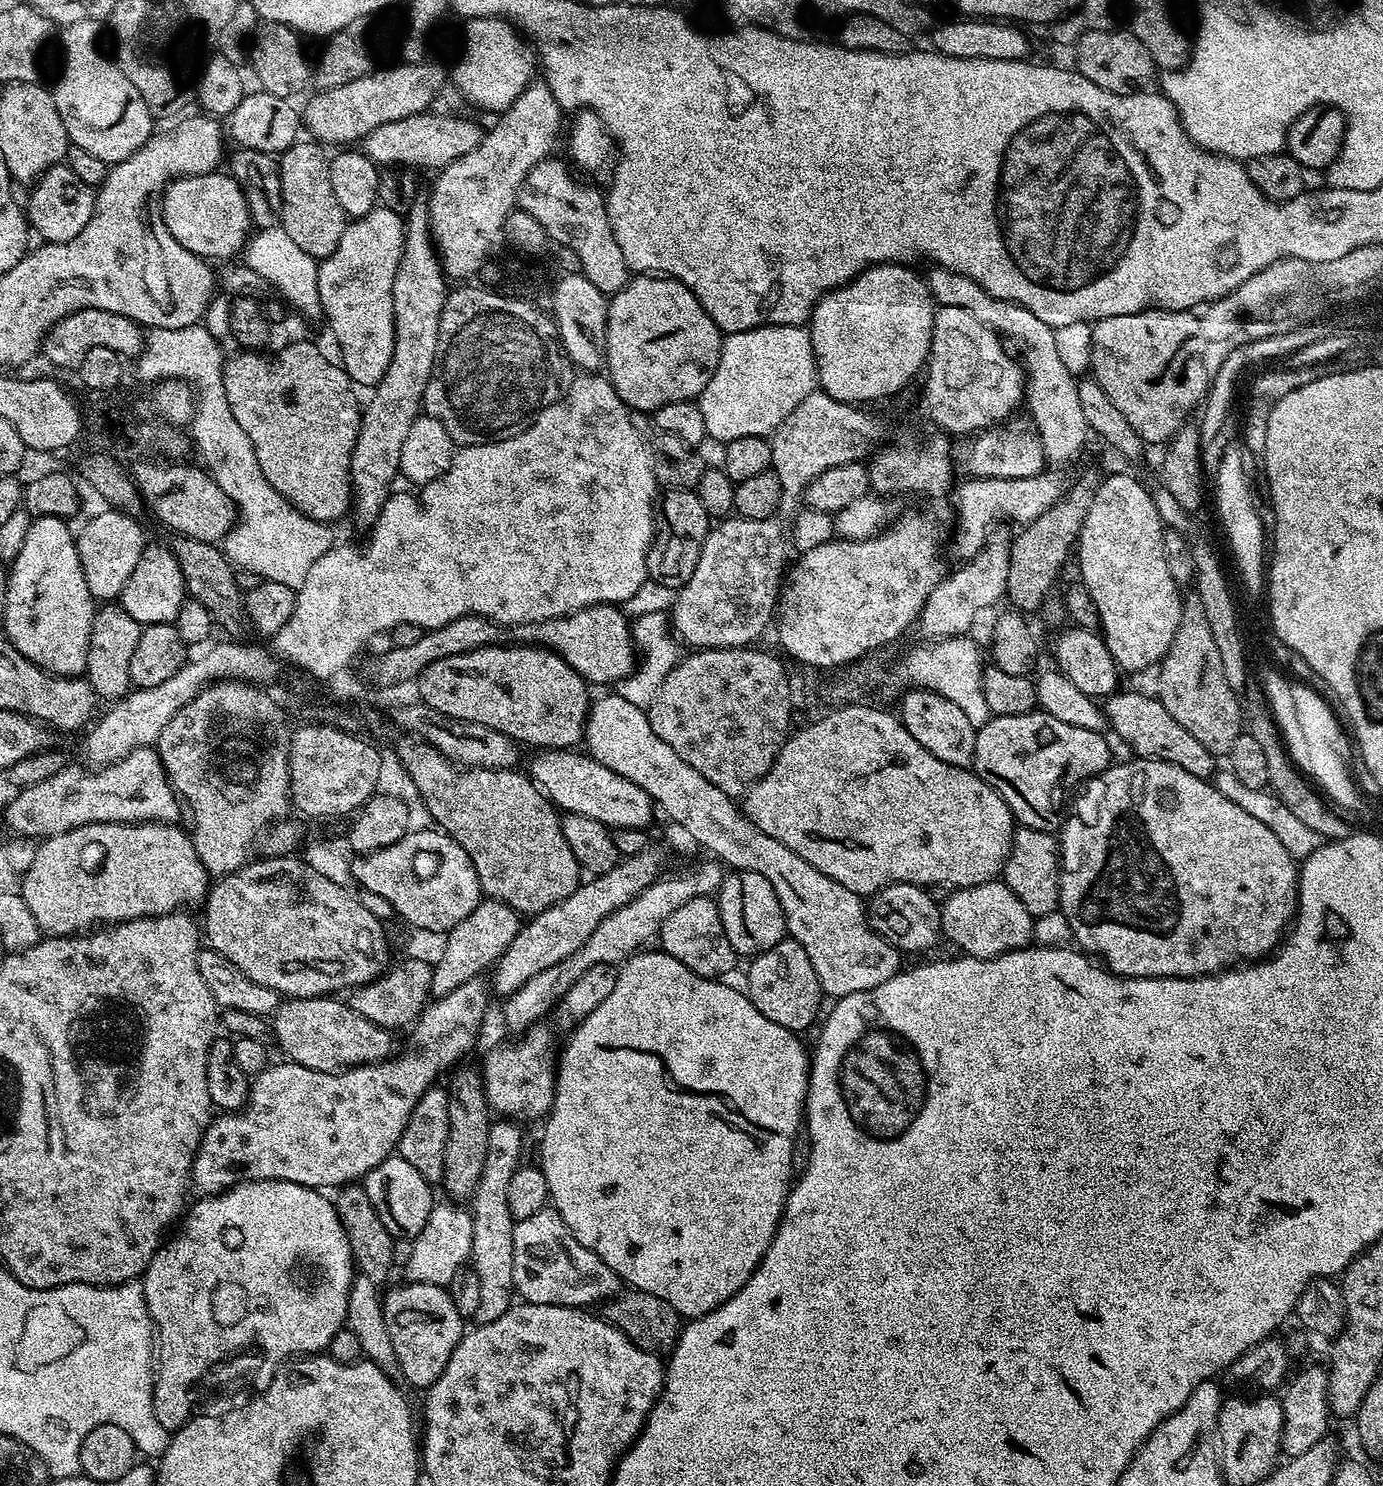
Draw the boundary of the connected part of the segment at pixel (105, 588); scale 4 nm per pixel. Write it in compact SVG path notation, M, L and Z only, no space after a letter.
M107 510L92 519L85 519L84 529L76 536L76 549L86 574L86 586L90 586L93 601L112 602L126 586L134 566L146 555L144 528L135 515L119 510Z

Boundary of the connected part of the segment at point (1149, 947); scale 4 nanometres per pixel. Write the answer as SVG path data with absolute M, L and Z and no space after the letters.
M1131 759L1125 764L1113 763L1107 770L1099 772L1083 785L1082 791L1071 801L1070 811L1058 836L1059 911L1064 913L1070 924L1073 941L1085 953L1093 957L1101 956L1096 958L1103 961L1107 971L1115 972L1118 976L1211 976L1214 972L1237 967L1241 962L1255 962L1263 960L1265 956L1271 956L1289 931L1296 914L1297 860L1286 850L1286 846L1282 846L1282 842L1278 842L1276 835L1264 823L1246 814L1242 806L1234 806L1230 798L1226 798L1216 789L1215 783L1198 778L1182 770L1177 764L1165 760Z

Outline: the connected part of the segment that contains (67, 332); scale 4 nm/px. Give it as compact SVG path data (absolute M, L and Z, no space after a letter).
M87 308L86 310L78 310L74 314L70 314L66 318L62 318L53 328L44 335L44 343L42 345L42 356L45 356L50 363L56 368L72 368L79 369L82 358L86 358L89 350L94 350L94 346L106 346L106 350L114 350L122 358L136 358L144 349L145 329L136 321L126 318L122 314L114 314L110 310L98 310L97 308Z

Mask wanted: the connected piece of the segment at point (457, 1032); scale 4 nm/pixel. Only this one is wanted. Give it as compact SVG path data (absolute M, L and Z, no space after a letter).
M477 978L470 982L462 982L462 986L450 990L450 994L435 997L420 1013L419 1020L411 1025L412 1045L405 1052L397 1051L394 1058L379 1060L377 1064L358 1064L355 1068L346 1068L339 1072L323 1072L322 1070L310 1070L306 1066L291 1062L283 1062L284 1064L269 1063L267 1068L263 1068L258 1075L251 1077L248 1098L244 1107L239 1110L225 1111L223 1114L217 1115L209 1124L200 1140L200 1149L196 1151L196 1157L192 1163L191 1187L195 1191L197 1188L200 1194L215 1194L227 1192L234 1185L245 1184L248 1180L285 1180L317 1190L329 1190L328 1188L336 1190L345 1184L359 1181L370 1170L374 1170L374 1166L378 1166L378 1162L382 1162L397 1151L402 1138L402 1130L406 1130L406 1122L410 1122L410 1114L414 1110L414 1106L418 1106L418 1098L422 1098L422 1094L426 1094L426 1090L439 1081L436 1079L444 1071L445 1075L449 1070L457 1067L463 1061L460 1059L475 1046L476 1035L480 1032L480 1023L483 1022L484 1015L488 1012L488 996L490 997L489 981L484 978Z

